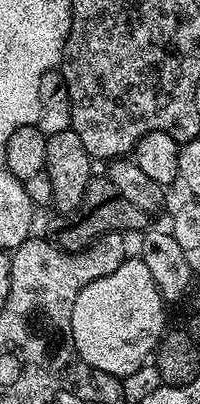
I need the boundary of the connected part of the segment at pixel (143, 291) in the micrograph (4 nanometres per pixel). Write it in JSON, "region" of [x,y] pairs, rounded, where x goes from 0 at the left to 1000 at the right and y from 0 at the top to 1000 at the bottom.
{"region":[[[650,631],[580,671],[440,700],[360,757],[360,839],[390,884],[480,918],[615,938],[755,891],[835,822],[835,748],[810,743],[705,634]]]}

